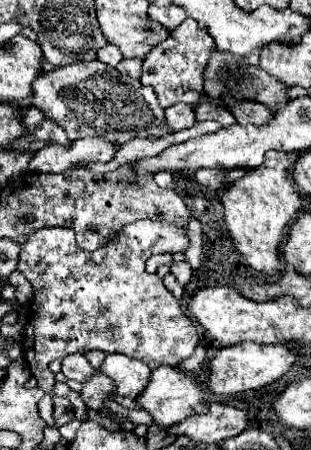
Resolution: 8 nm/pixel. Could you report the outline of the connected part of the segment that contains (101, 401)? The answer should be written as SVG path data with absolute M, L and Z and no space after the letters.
M93 375L87 383L83 383L83 389L81 389L81 399L85 401L85 405L91 409L91 411L107 411L111 419L115 419L115 423L123 423L125 417L109 411L109 407L105 405L105 401L111 397L111 391L113 391L113 383L111 383L111 377L107 375Z

